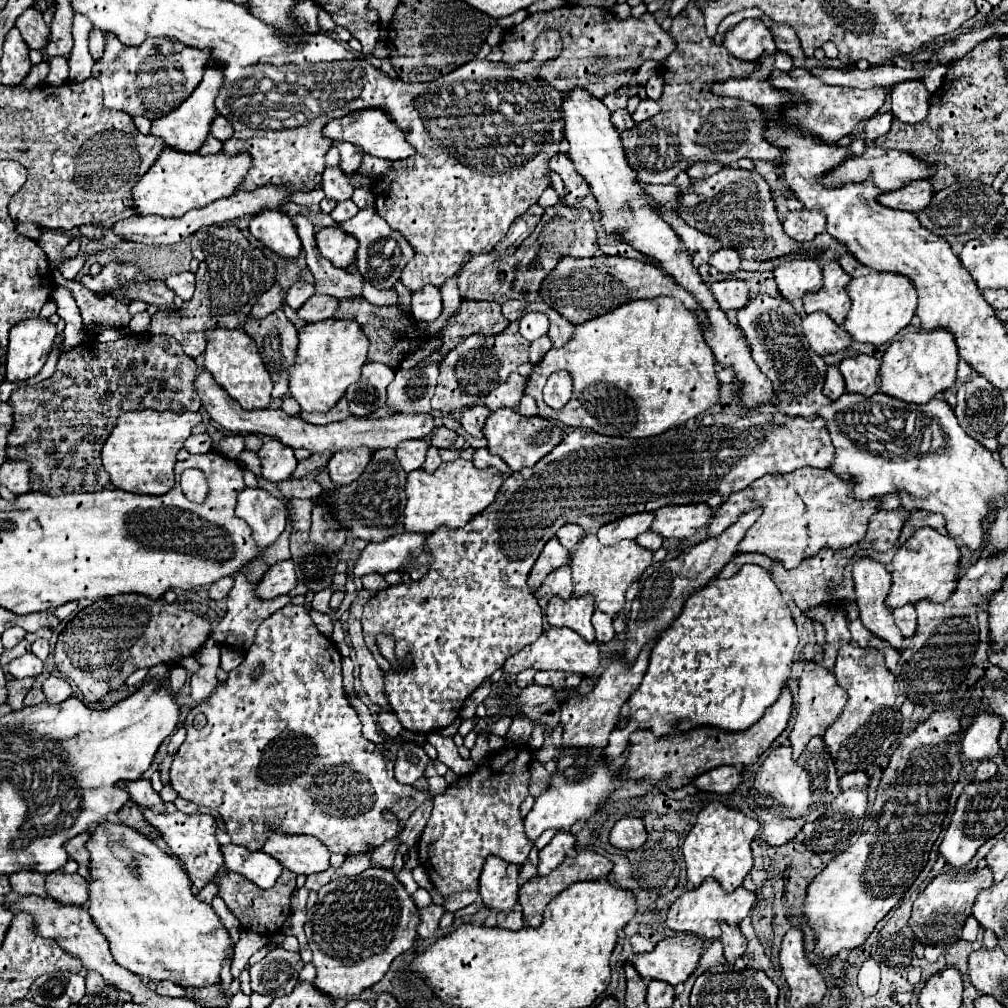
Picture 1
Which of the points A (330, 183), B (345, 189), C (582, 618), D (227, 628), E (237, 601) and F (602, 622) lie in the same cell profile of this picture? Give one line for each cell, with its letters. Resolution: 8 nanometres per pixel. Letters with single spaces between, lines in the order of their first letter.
A B
C
D E
F

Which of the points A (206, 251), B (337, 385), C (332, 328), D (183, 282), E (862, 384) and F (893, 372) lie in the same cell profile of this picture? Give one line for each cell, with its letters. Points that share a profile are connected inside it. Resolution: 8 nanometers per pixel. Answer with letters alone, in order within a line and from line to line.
A
B C
D
E
F

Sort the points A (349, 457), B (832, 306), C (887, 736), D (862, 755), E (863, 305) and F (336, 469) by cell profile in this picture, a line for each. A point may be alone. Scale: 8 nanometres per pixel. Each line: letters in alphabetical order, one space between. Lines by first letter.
A F
B
C D
E

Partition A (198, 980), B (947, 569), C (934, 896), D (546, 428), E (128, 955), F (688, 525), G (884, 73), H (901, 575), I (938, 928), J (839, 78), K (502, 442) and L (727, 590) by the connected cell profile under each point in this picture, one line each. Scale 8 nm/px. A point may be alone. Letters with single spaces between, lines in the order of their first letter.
A E
B H
C I
D K
F
G J
L

